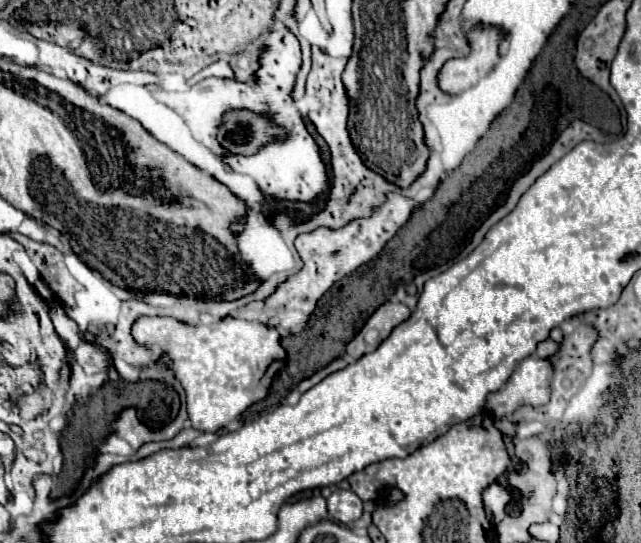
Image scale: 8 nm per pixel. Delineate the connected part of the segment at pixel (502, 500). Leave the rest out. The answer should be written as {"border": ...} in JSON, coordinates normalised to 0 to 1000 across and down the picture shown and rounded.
{"border":[[[766,891],[766,899],[760,899],[754,906],[754,921],[757,921],[757,947],[760,958],[766,958],[769,965],[778,965],[788,954],[788,932],[797,921],[797,902],[785,899],[778,891]]]}

